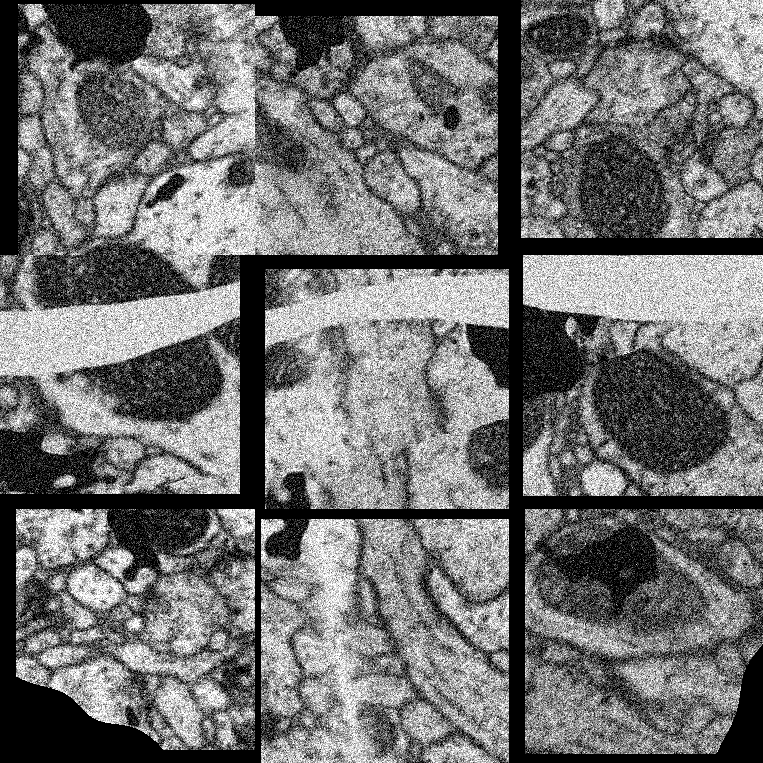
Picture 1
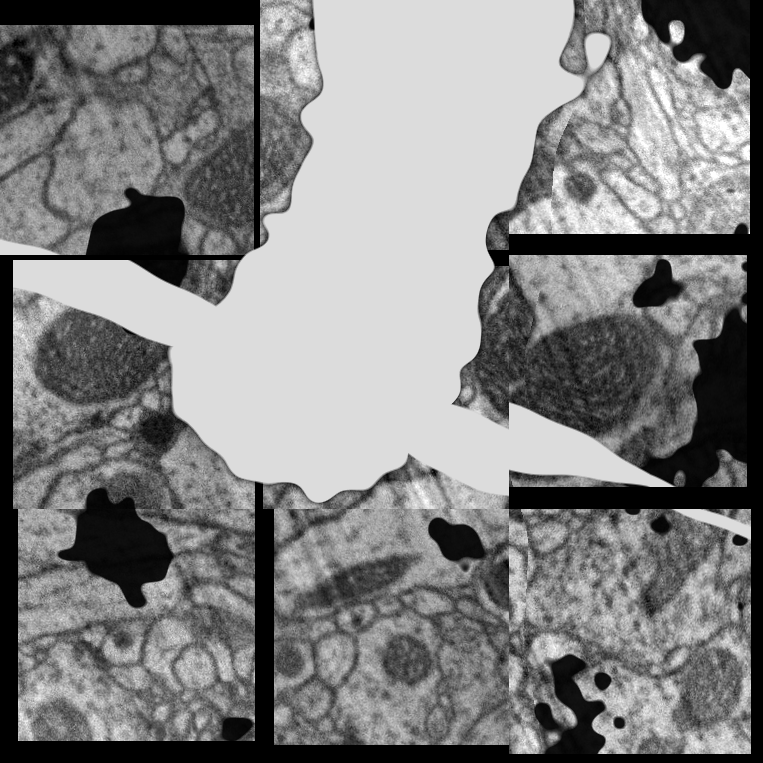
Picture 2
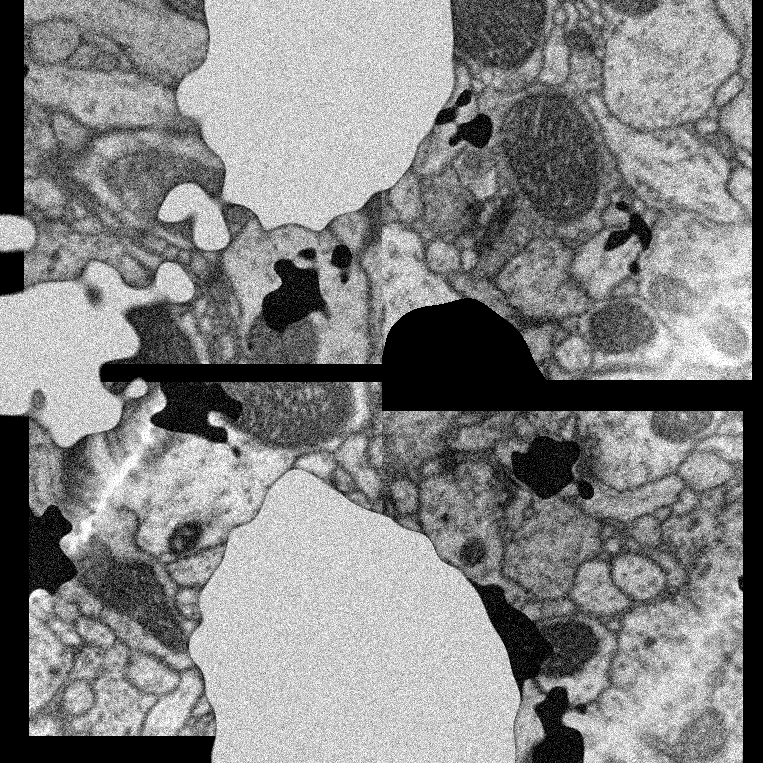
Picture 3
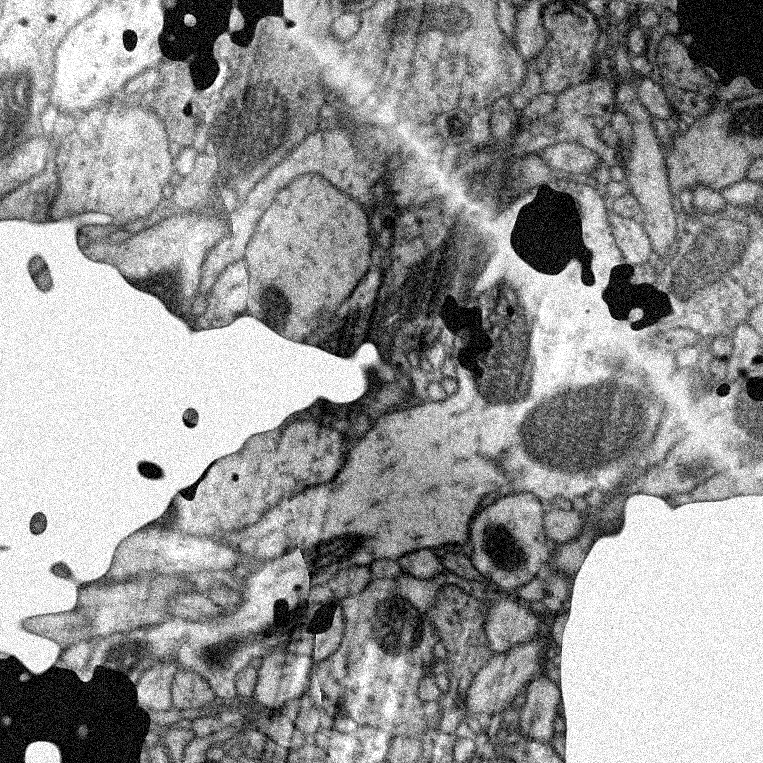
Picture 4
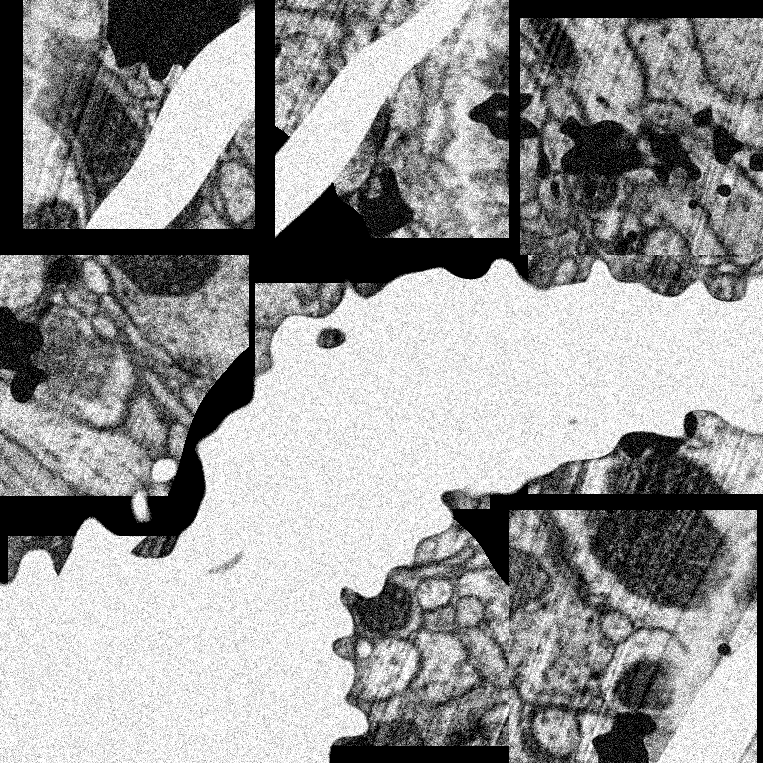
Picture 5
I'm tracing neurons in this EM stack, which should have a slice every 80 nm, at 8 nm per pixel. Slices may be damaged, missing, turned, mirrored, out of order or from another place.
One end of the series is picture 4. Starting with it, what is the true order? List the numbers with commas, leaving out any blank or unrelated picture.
4, 2, 5, 3, 1

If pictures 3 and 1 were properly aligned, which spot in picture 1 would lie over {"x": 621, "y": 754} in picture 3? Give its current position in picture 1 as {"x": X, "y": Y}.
{"x": 112, "y": 417}

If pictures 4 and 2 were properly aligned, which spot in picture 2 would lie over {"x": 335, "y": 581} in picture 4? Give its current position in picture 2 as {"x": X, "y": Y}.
{"x": 341, "y": 615}

